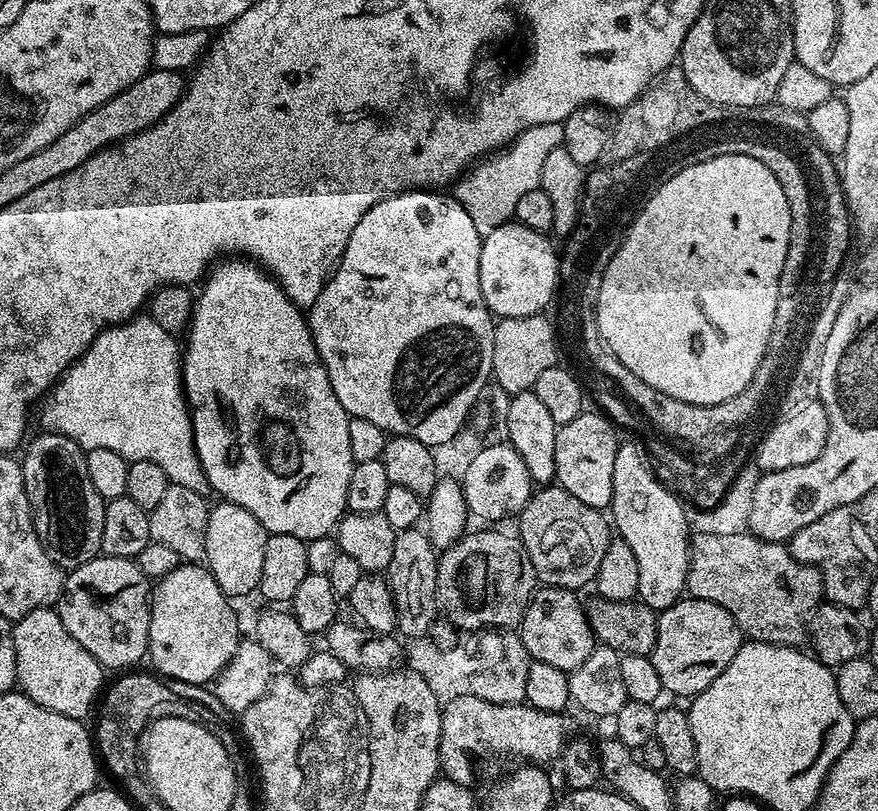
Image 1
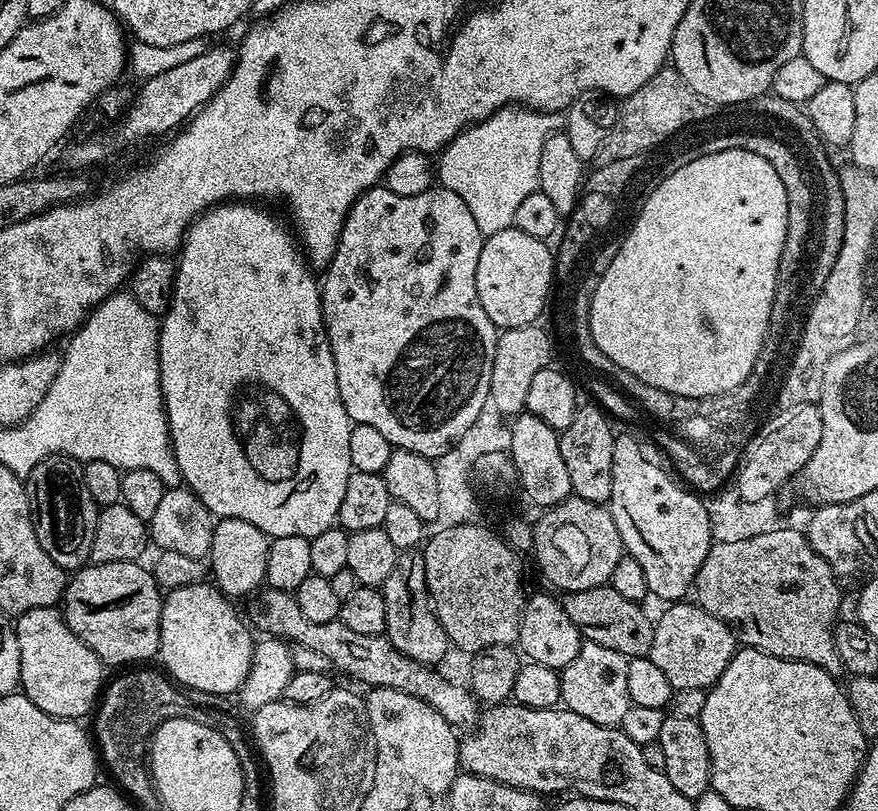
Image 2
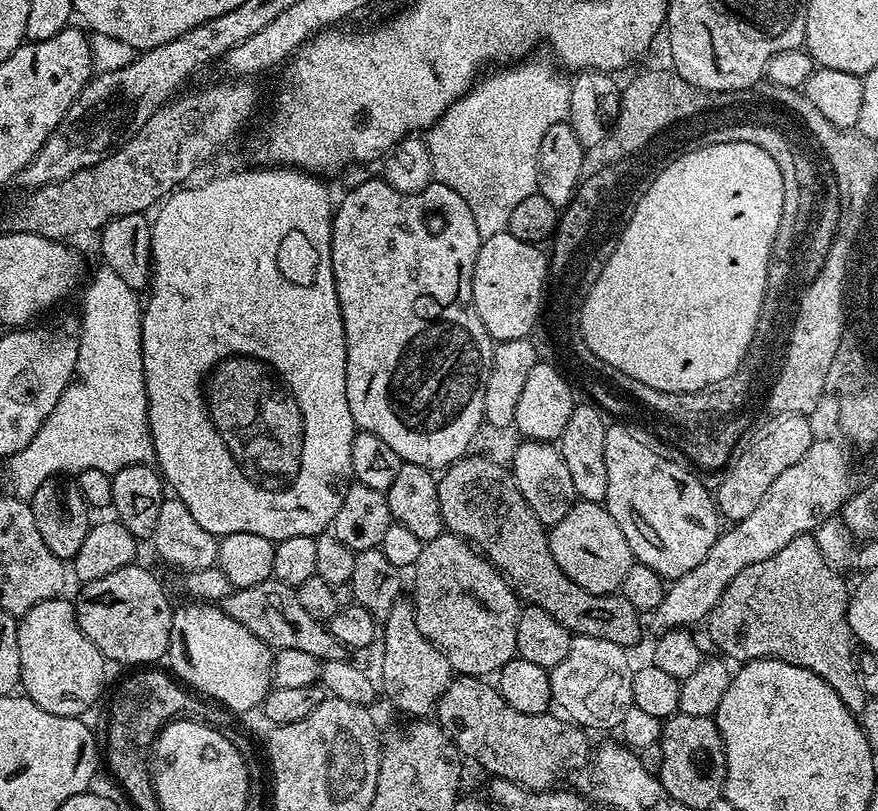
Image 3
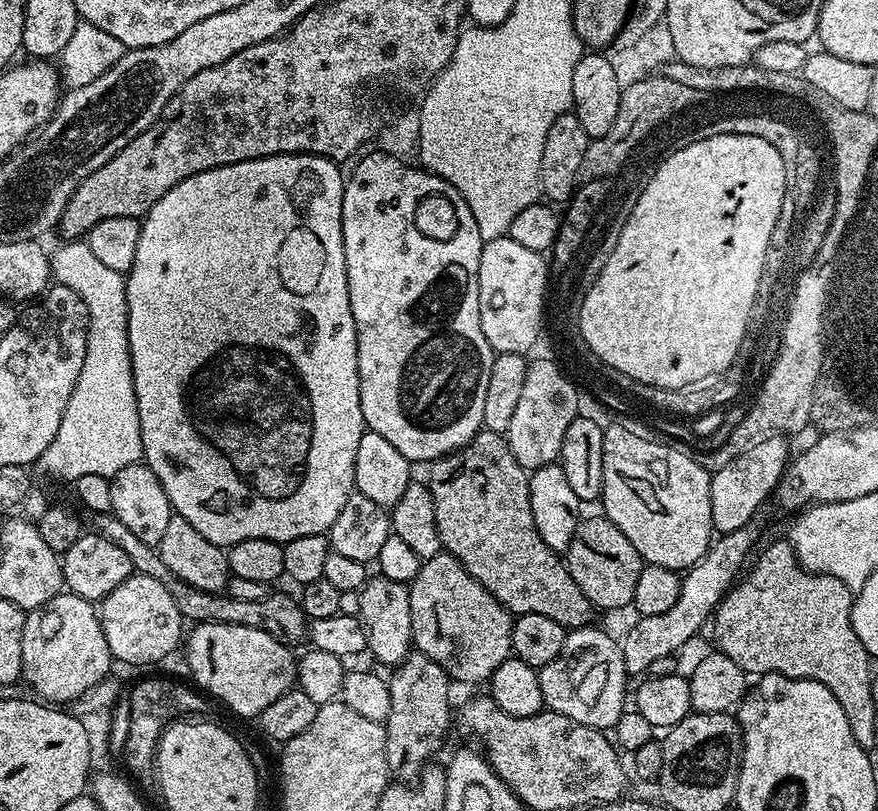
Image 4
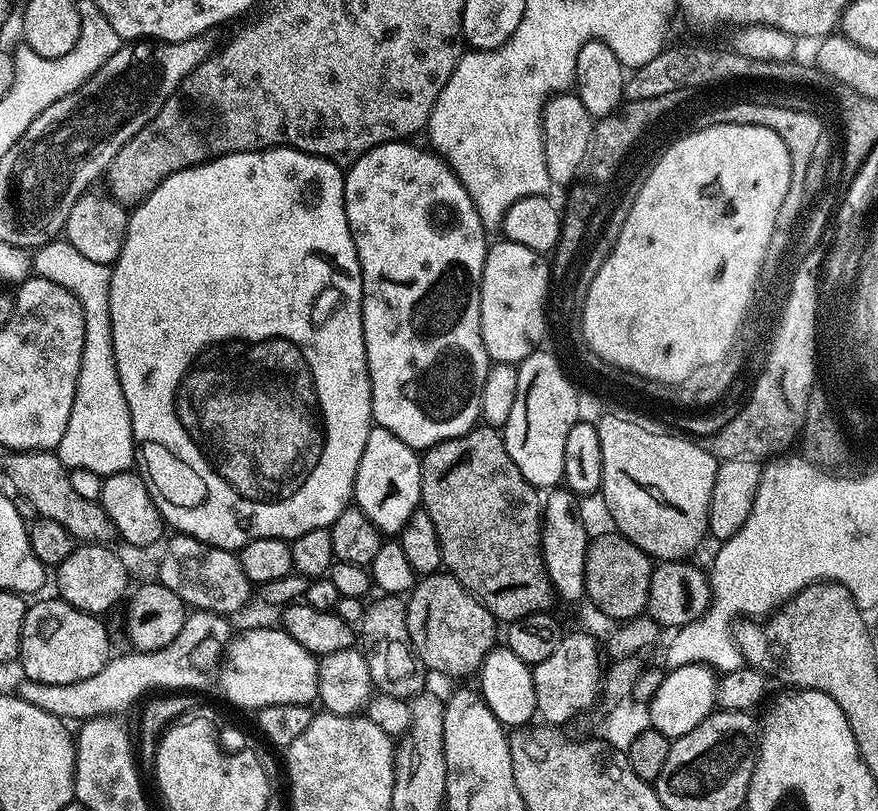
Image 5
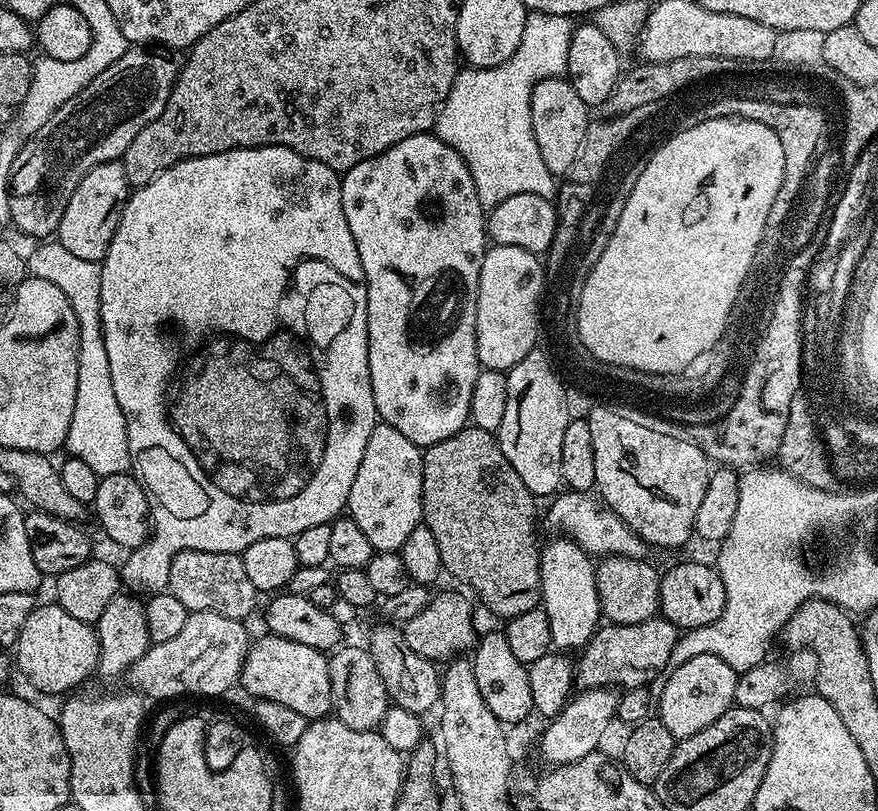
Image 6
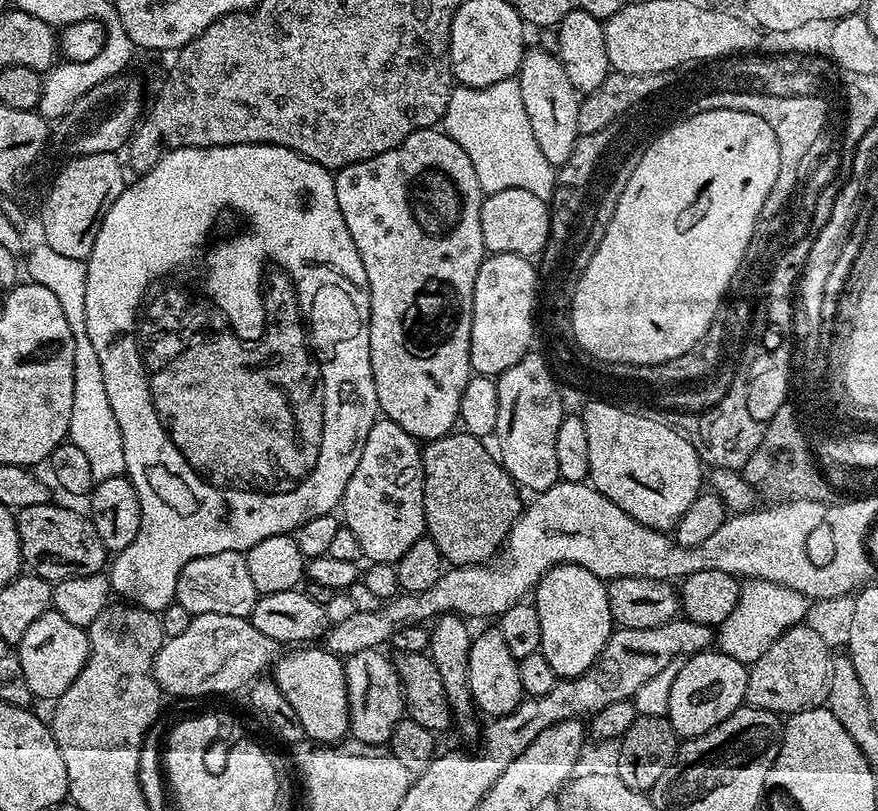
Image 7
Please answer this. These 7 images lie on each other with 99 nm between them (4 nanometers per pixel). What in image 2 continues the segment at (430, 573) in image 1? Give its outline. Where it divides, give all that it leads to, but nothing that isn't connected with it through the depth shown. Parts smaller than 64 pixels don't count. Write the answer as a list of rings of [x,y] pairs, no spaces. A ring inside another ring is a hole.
[[[401,551],[394,562],[394,570],[390,570],[390,578],[386,578],[382,585],[382,591],[386,602],[384,635],[388,641],[414,662],[439,665],[439,660],[450,652],[450,641],[432,609],[432,599],[428,597],[423,551]]]

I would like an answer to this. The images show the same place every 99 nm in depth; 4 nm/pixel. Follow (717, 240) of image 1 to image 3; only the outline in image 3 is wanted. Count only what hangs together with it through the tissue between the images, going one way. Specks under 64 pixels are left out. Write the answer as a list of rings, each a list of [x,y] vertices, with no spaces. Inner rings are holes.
[[[722,142],[707,144],[702,149],[685,154],[684,160],[664,170],[661,176],[654,180],[652,192],[647,192],[644,200],[638,204],[636,216],[630,220],[628,233],[622,236],[620,249],[610,254],[593,288],[589,290],[580,312],[581,338],[585,340],[586,346],[602,362],[608,363],[623,374],[630,374],[632,380],[646,382],[646,386],[656,384],[654,390],[700,388],[700,384],[708,384],[708,380],[720,380],[720,376],[728,376],[728,372],[736,368],[736,360],[740,360],[740,352],[744,352],[748,336],[752,336],[752,320],[759,320],[767,288],[764,260],[772,262],[766,255],[766,242],[775,245],[782,214],[782,170],[778,170],[778,162],[774,162],[774,158],[770,158],[770,154],[762,150],[762,146],[754,146],[750,142]]]

